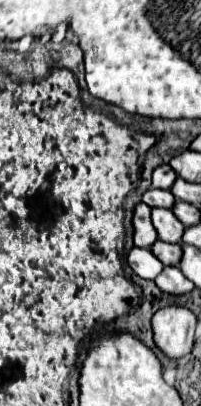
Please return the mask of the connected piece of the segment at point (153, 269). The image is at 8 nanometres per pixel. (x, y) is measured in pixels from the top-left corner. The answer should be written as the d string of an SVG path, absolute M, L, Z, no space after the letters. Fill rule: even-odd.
M136 246L128 254L128 264L140 278L146 280L154 280L164 268L164 264L148 248L136 248Z

